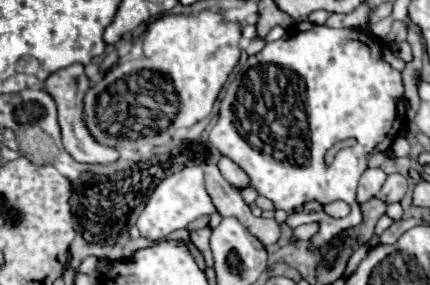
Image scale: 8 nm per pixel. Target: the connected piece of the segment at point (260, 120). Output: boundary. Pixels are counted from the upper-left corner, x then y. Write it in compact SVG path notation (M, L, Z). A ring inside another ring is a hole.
M300 22L300 24L294 24L286 30L286 36L276 40L276 42L270 42L266 44L258 54L250 56L246 60L246 64L240 68L240 72L234 76L234 80L228 84L226 88L226 96L222 98L220 102L220 118L216 122L216 126L210 130L210 142L220 150L220 154L228 156L234 164L238 164L246 176L250 178L250 184L248 188L254 188L260 196L268 198L274 202L274 208L276 210L284 210L288 212L288 220L286 224L290 228L296 228L300 224L310 224L310 222L318 222L318 232L310 238L310 250L312 252L320 252L324 254L328 244L332 242L334 236L338 236L340 232L360 224L362 220L362 212L360 212L360 204L356 202L356 188L358 188L358 180L362 176L362 172L368 168L368 160L370 160L370 154L374 150L388 150L394 142L394 138L400 134L402 126L404 126L404 116L406 116L406 102L404 102L404 86L402 86L402 76L398 70L394 70L390 64L386 64L382 60L382 46L378 44L378 40L362 30L354 30L354 28L326 28L326 26L316 26L316 24L306 24L306 22ZM336 144L342 144L342 148L336 152L336 158L332 160L332 164L324 164L324 154L336 146ZM310 200L316 200L320 204L330 204L330 202L336 202L336 200L344 200L348 206L350 206L350 214L346 218L332 218L324 212L312 212L312 214L294 214L292 210L296 206L302 206L304 202L310 202Z

